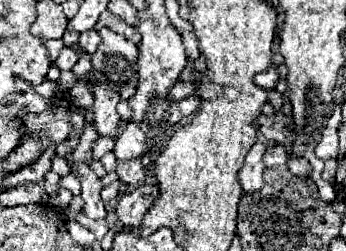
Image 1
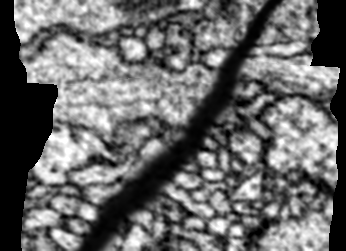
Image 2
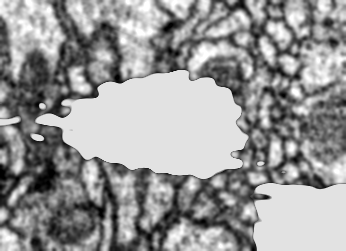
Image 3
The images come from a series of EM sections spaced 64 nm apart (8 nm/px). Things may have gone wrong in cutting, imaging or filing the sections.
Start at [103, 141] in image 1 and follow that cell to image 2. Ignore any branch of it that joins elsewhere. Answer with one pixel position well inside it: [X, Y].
[189, 181]

